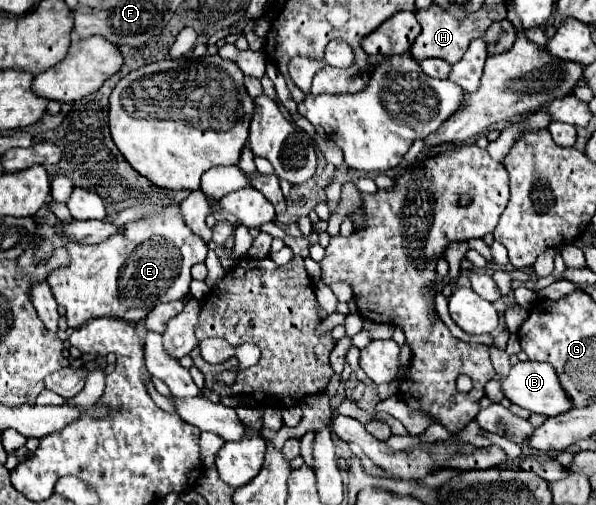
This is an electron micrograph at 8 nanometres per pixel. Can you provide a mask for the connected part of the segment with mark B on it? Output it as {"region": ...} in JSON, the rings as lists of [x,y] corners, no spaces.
{"region":[[[518,362],[516,366],[512,366],[512,370],[506,378],[500,378],[500,382],[502,382],[506,398],[512,404],[528,408],[530,412],[544,414],[544,416],[556,416],[556,414],[568,412],[572,408],[572,402],[568,400],[568,394],[564,392],[560,380],[558,380],[558,374],[546,362]]]}

